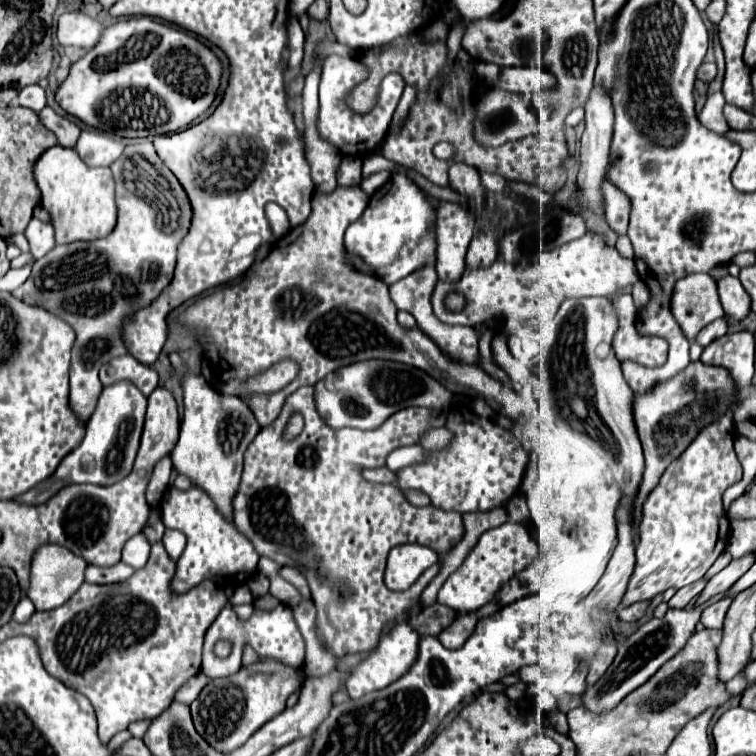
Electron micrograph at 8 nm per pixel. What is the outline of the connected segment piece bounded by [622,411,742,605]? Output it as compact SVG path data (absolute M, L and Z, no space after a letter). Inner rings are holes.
M726 411L716 423L704 427L696 435L696 439L682 453L682 457L676 457L666 467L658 485L646 497L642 505L642 521L638 527L640 543L636 549L636 569L626 589L626 595L622 599L622 605L632 605L636 601L652 599L670 587L676 589L686 587L706 575L706 571L716 561L714 555L720 555L726 549L726 545L716 545L720 537L720 527L726 527L722 495L730 485L734 485L740 479L742 479L742 465L736 459L736 451L734 451L734 419L732 419L732 411Z

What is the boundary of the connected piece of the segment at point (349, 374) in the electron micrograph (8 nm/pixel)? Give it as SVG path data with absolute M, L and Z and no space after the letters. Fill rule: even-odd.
M358 361L328 373L318 385L314 385L314 399L322 421L332 429L356 427L374 429L380 427L392 413L404 407L428 407L444 409L450 403L450 391L432 379L428 373L394 361Z

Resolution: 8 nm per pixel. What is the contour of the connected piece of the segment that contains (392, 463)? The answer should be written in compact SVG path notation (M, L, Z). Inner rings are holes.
M412 445L412 447L400 447L396 451L392 451L388 455L388 461L386 461L386 467L392 469L392 471L400 471L408 465L416 465L418 461L422 463L426 459L428 451L422 447L422 445Z

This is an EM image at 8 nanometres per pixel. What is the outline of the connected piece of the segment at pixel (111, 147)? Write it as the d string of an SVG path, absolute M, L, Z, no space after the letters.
M82 131L76 143L76 153L90 167L108 167L112 165L124 151L124 143L120 137L100 131Z

